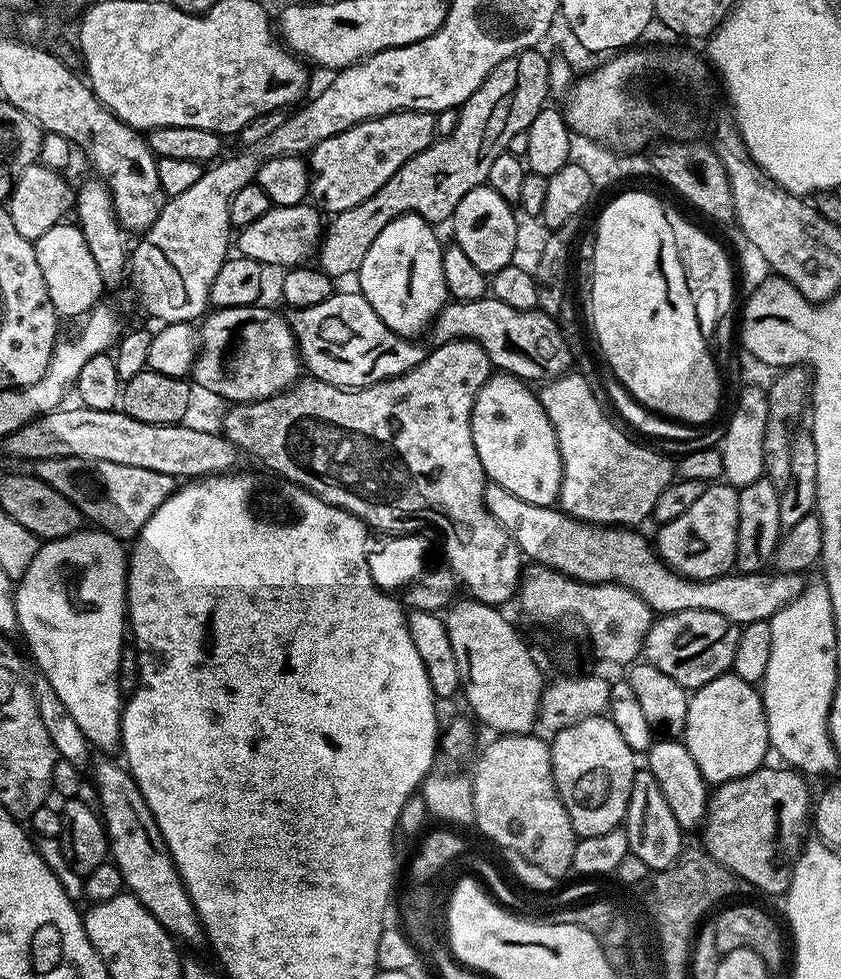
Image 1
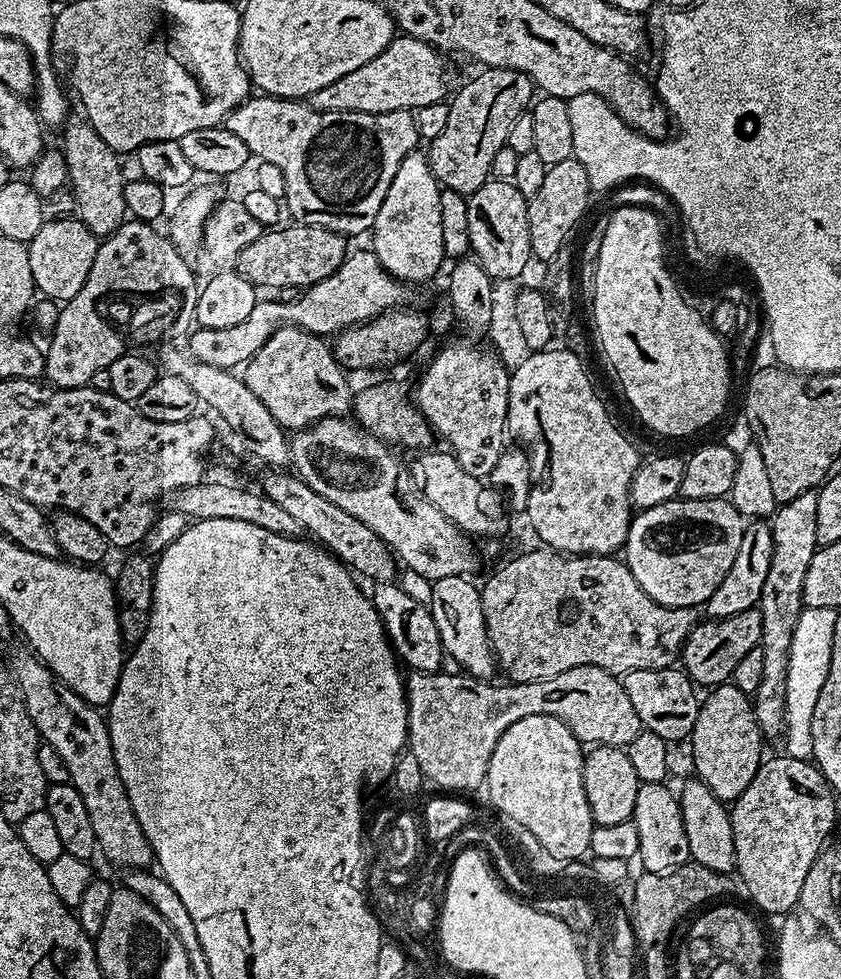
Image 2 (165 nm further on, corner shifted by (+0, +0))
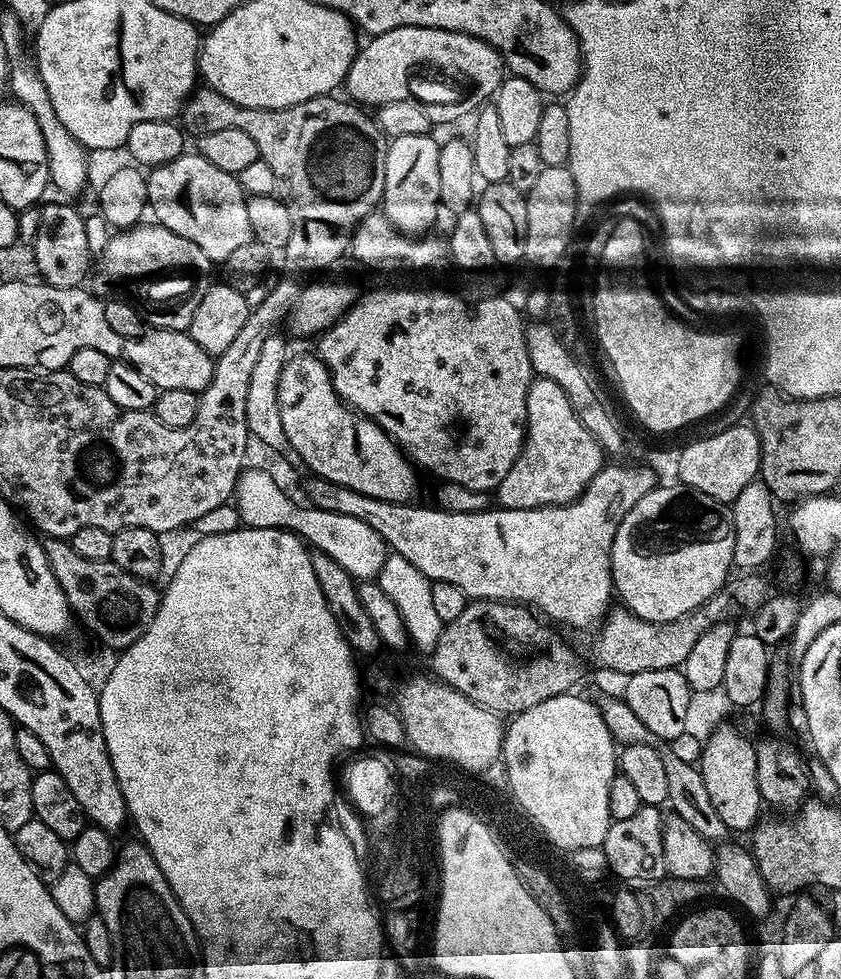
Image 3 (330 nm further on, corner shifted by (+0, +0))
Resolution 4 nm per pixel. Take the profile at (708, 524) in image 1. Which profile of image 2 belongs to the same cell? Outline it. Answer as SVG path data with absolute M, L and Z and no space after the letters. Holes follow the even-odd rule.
M731 499L667 500L633 515L622 556L638 586L654 602L671 608L696 608L707 605L710 594L718 590L722 578L734 566L745 527L745 517Z

